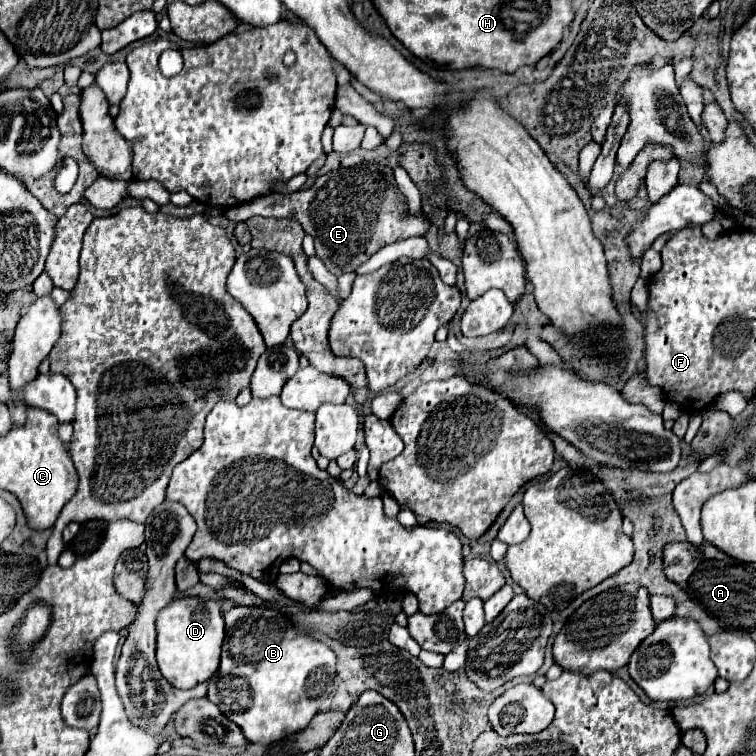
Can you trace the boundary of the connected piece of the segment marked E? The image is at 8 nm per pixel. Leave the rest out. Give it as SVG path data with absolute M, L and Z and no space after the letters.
M367 162L355 168L339 168L335 172L319 176L307 190L297 190L291 194L273 192L259 196L253 202L233 206L225 212L225 216L233 222L245 222L255 214L295 218L303 230L315 238L317 256L335 276L357 270L357 266L367 262L385 244L411 236L423 236L429 228L425 216L409 216L407 204L397 192L391 168L381 162Z

